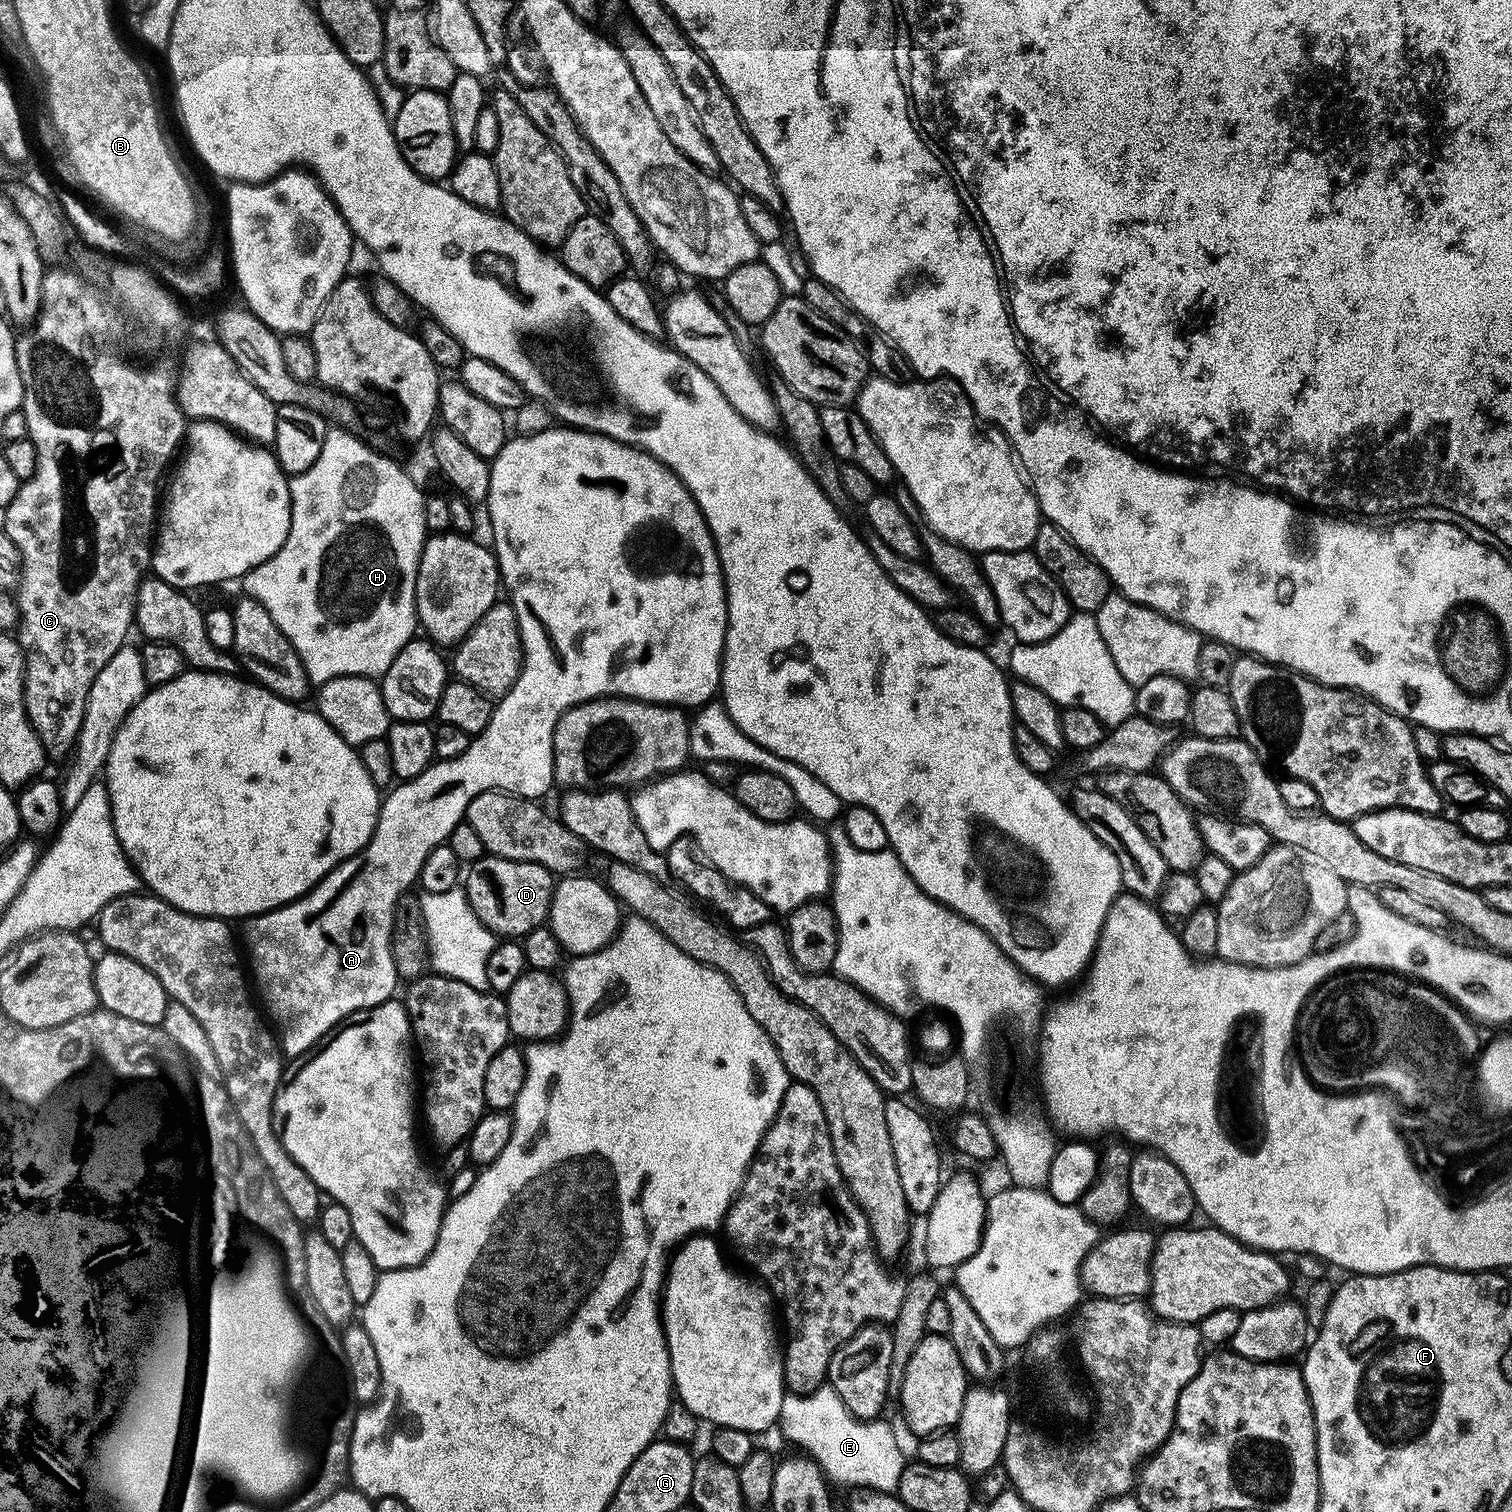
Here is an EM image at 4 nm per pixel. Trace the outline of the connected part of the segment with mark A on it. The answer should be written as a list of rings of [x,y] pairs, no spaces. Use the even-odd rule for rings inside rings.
[[[551,426],[544,432],[532,435],[513,435],[505,441],[490,463],[492,469],[486,509],[488,508],[488,520],[492,523],[491,543],[494,545],[496,563],[500,565],[503,587],[507,591],[508,588],[512,591],[510,603],[520,623],[524,665],[520,667],[520,673],[512,689],[505,696],[499,697],[498,703],[493,707],[490,722],[478,735],[471,737],[464,753],[449,760],[437,759],[416,777],[397,783],[381,799],[374,834],[357,856],[343,860],[304,896],[291,900],[280,908],[263,912],[261,916],[253,916],[247,921],[248,956],[252,959],[250,976],[254,981],[255,991],[257,988],[268,1003],[268,1012],[273,1020],[271,1023],[276,1023],[280,1027],[278,1044],[285,1057],[303,1057],[311,1053],[333,1029],[343,1024],[355,1012],[360,1012],[363,1008],[373,1008],[393,999],[395,992],[392,991],[395,990],[396,984],[398,985],[396,963],[392,953],[396,905],[400,903],[401,898],[409,895],[411,888],[408,887],[419,881],[423,863],[430,857],[431,851],[447,841],[454,826],[465,823],[470,802],[474,802],[478,794],[511,792],[512,795],[522,796],[526,800],[536,800],[547,794],[548,787],[553,787],[554,784],[551,762],[554,730],[567,708],[572,708],[575,704],[585,704],[588,700],[599,700],[602,696],[624,696],[628,700],[645,700],[651,704],[671,704],[684,710],[696,710],[711,701],[720,691],[720,663],[724,660],[724,639],[728,633],[728,593],[724,587],[724,571],[720,568],[720,555],[716,553],[716,543],[712,540],[708,523],[705,522],[696,500],[688,493],[686,485],[665,464],[660,464],[641,448],[631,448],[629,444],[623,444],[609,436],[597,432],[583,432],[580,428],[567,426]]]

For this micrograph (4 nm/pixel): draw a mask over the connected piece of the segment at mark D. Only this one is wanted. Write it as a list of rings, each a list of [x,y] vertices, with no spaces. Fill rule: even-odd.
[[[483,855],[467,869],[462,887],[474,914],[500,938],[522,938],[549,919],[553,892],[557,886],[554,874],[534,862],[507,860],[501,856]]]

